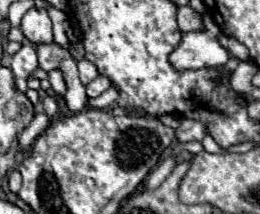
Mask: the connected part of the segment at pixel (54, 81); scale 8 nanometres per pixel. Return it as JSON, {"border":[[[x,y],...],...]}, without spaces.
{"border":[[[55,69],[55,71],[49,71],[49,81],[51,81],[51,89],[55,91],[55,95],[65,95],[65,79],[63,75]]]}

